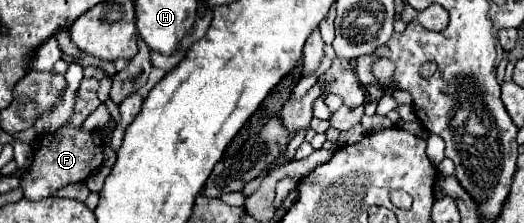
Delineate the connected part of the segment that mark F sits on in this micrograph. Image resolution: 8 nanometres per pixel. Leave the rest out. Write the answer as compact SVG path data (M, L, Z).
M84 77L82 83L80 83L80 89L76 93L74 113L68 119L68 123L54 133L38 135L32 165L20 181L20 187L22 187L26 199L50 197L54 191L58 191L58 189L62 189L70 183L84 181L88 175L92 175L102 165L102 161L104 161L104 157L102 157L102 149L104 149L102 137L94 135L90 131L82 131L82 123L86 121L86 117L100 105L100 101L96 97L96 89L98 89L98 81L92 79L92 77Z

